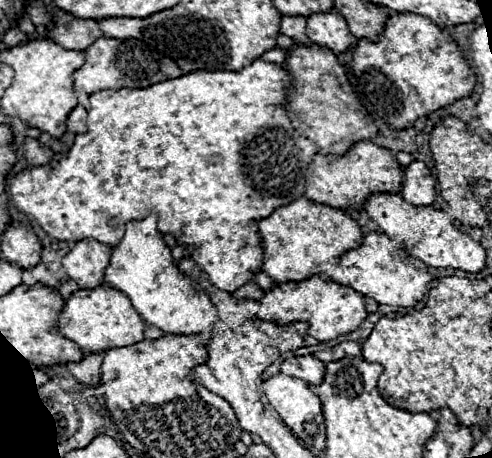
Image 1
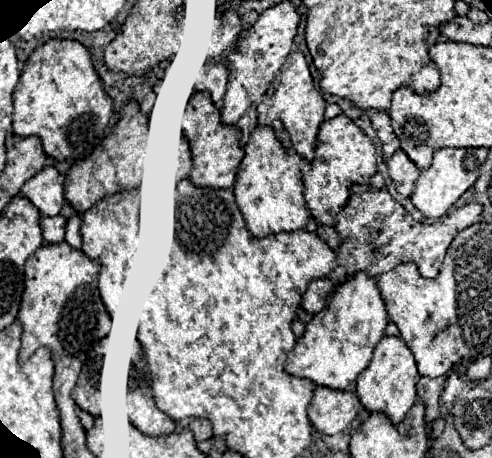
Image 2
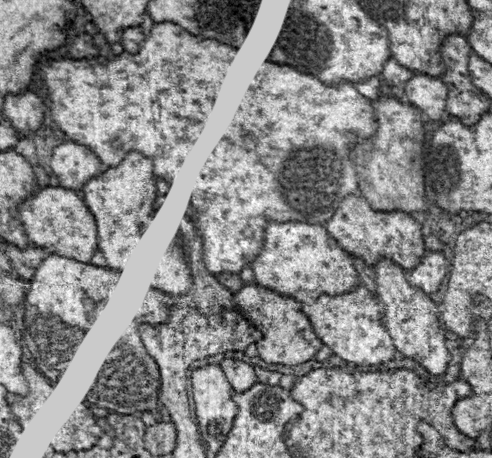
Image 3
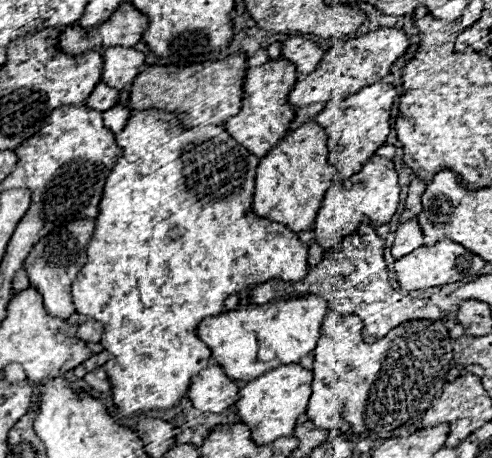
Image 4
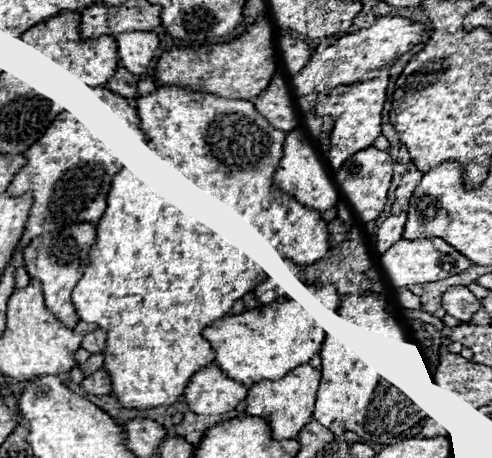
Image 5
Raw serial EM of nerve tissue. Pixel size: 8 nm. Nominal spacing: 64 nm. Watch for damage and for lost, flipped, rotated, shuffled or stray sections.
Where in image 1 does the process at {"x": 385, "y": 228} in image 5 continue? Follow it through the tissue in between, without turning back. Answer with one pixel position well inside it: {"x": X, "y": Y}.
{"x": 308, "y": 368}

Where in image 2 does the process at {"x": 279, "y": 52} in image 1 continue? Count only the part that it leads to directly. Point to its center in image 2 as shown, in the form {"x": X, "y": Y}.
{"x": 74, "y": 238}

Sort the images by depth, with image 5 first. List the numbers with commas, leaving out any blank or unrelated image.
5, 2, 4, 3, 1

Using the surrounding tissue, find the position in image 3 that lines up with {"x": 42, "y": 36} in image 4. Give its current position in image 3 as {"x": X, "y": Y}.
{"x": 463, "y": 19}

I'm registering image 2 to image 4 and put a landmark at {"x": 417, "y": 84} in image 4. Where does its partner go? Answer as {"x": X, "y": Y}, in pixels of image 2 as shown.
{"x": 320, "y": 41}

